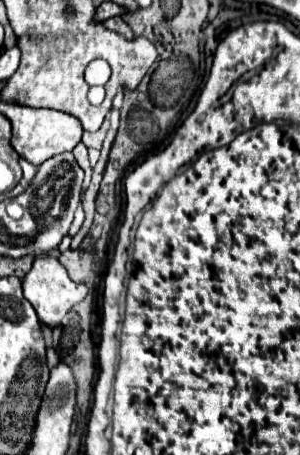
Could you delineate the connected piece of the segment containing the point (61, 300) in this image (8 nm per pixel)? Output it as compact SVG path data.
M48 255L34 259L34 265L32 265L30 273L24 277L22 283L24 283L24 285L22 285L24 295L26 295L26 299L32 303L32 307L36 309L40 323L46 325L46 327L50 327L50 329L58 327L58 325L62 323L62 319L68 315L68 311L70 311L76 303L80 303L80 301L86 297L86 293L88 293L88 287L86 287L86 285L74 283L74 281L68 277L66 269L60 265L60 261L54 259L54 257L48 257Z

